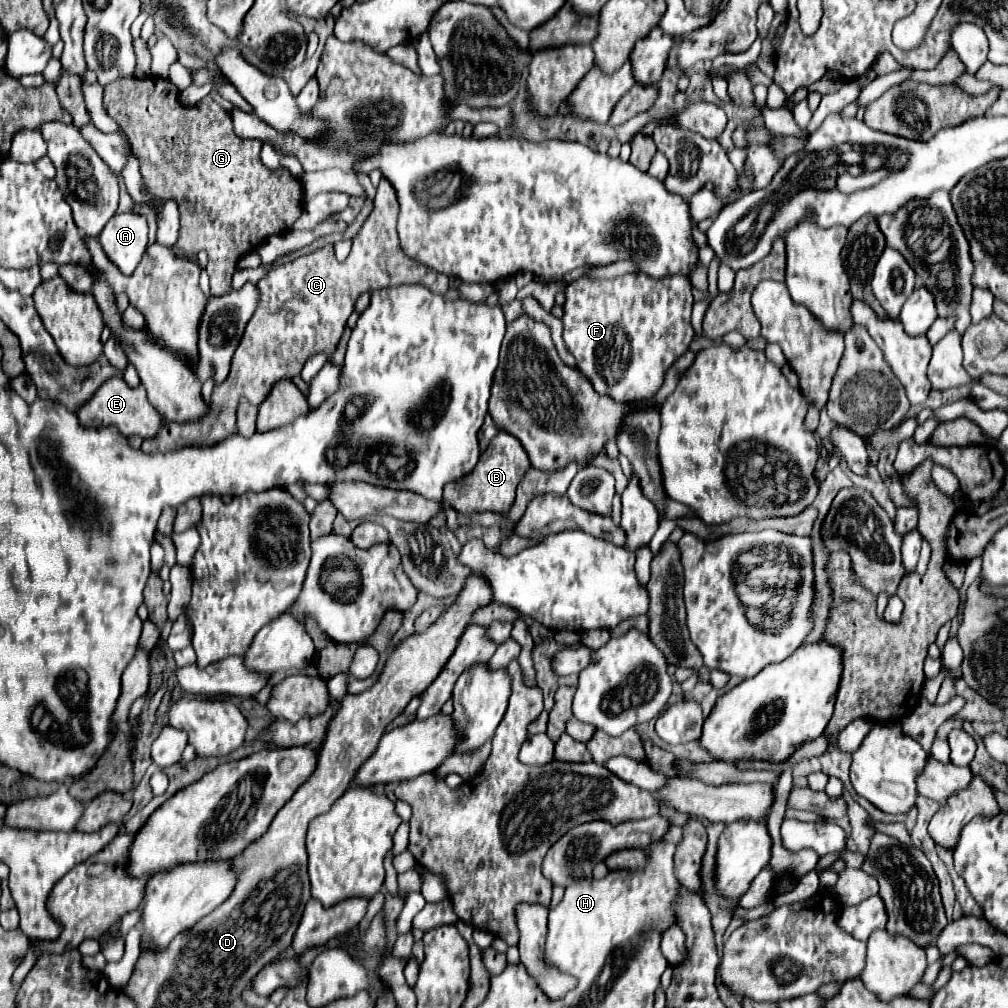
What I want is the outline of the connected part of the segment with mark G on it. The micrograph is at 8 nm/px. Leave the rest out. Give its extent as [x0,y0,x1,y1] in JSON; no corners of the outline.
[103,77,301,295]

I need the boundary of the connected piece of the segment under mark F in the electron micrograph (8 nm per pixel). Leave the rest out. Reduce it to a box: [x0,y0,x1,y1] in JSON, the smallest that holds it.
[563,273,693,399]

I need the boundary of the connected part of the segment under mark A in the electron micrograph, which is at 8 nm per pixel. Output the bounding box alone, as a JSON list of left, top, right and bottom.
[99,213,147,275]

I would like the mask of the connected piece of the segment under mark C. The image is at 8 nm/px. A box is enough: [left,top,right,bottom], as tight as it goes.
[141,179,449,453]

